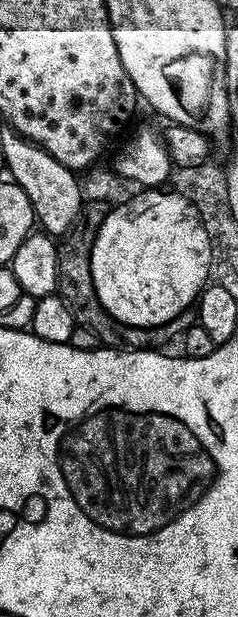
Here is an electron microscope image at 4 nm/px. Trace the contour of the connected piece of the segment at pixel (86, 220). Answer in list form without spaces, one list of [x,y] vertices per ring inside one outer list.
[[[93,199],[87,200],[81,206],[80,217],[67,233],[59,236],[56,252],[58,253],[58,281],[56,286],[62,301],[70,309],[77,327],[90,329],[94,337],[105,347],[111,347],[113,351],[146,351],[149,349],[164,349],[172,339],[172,323],[164,323],[161,327],[128,327],[122,321],[118,321],[98,301],[94,289],[94,277],[92,276],[92,246],[96,240],[96,234],[100,228],[102,218],[102,204]]]

